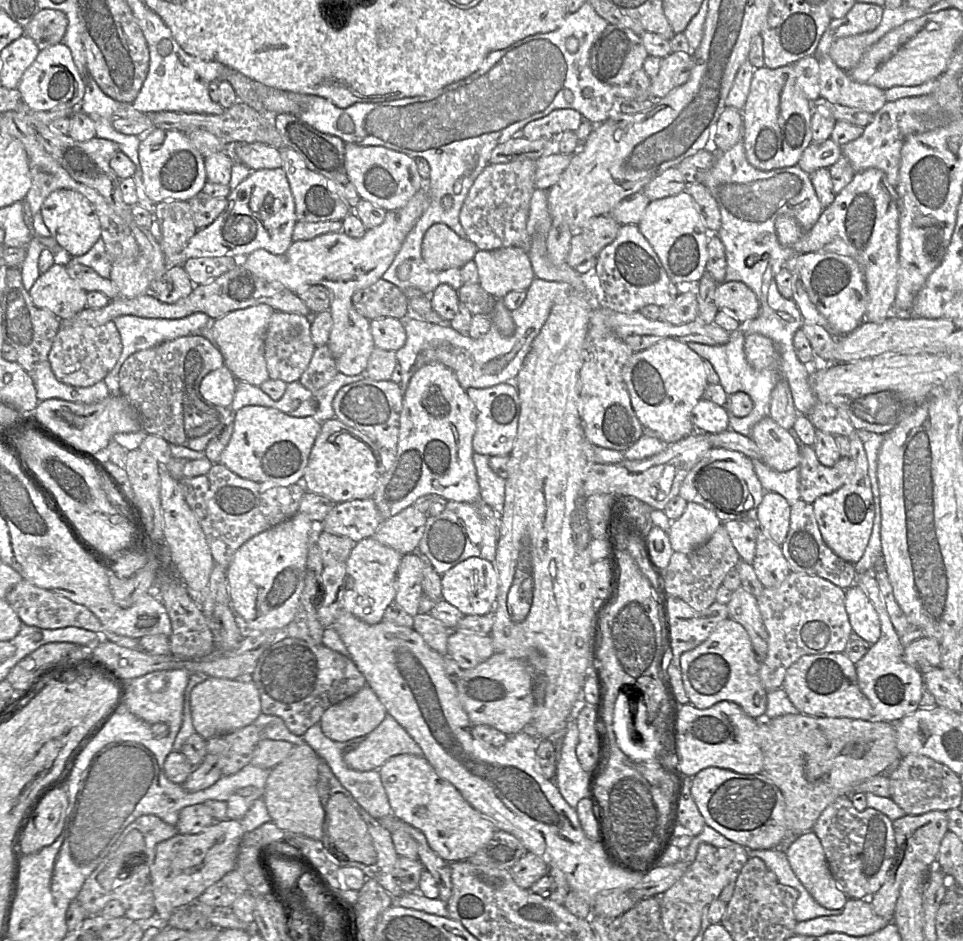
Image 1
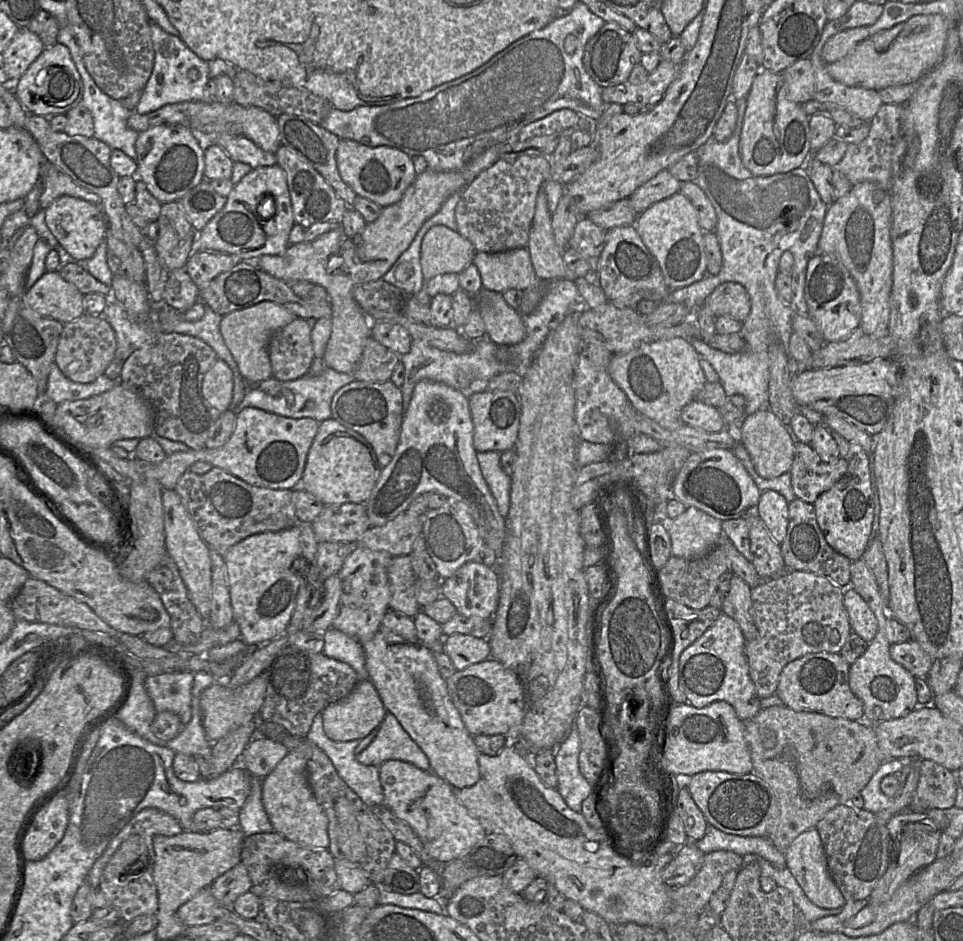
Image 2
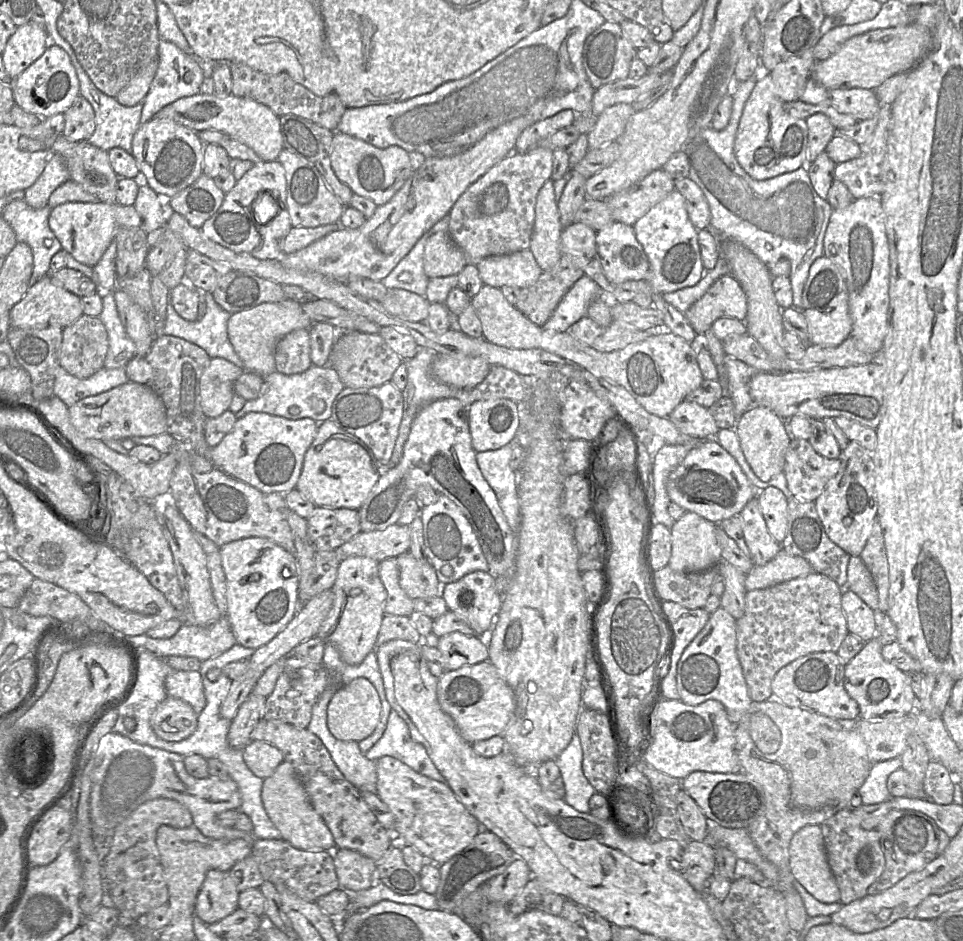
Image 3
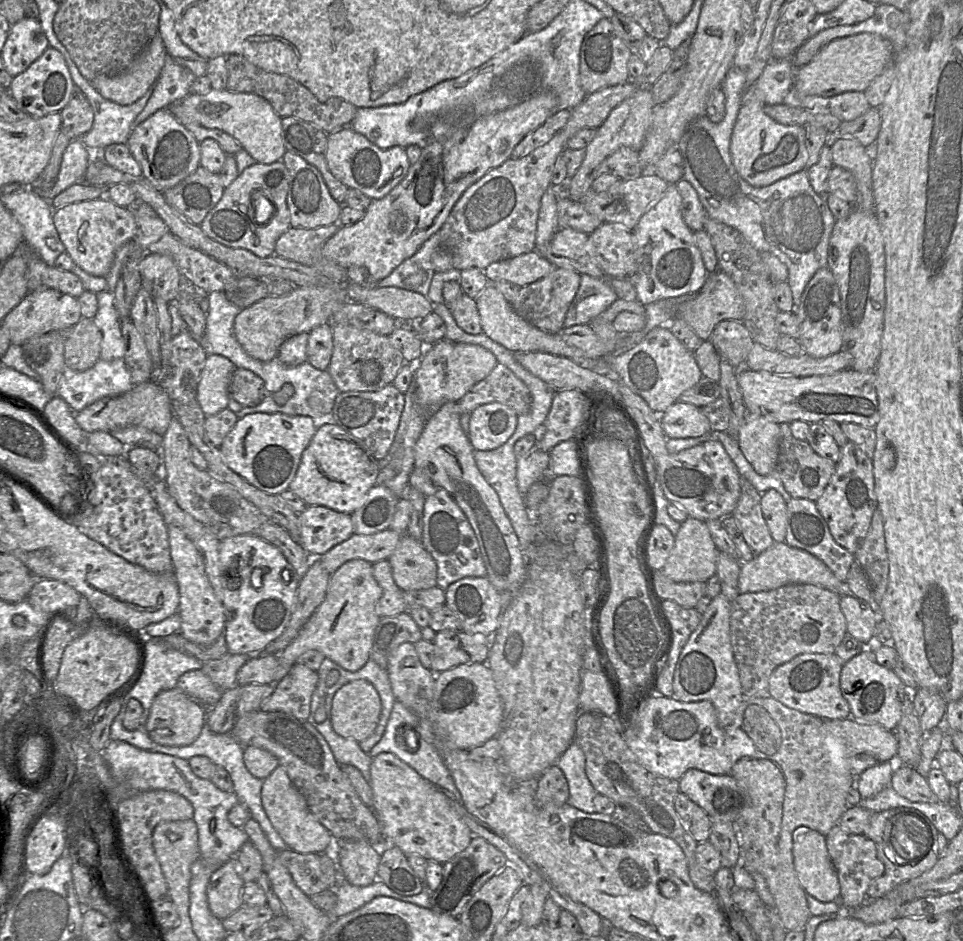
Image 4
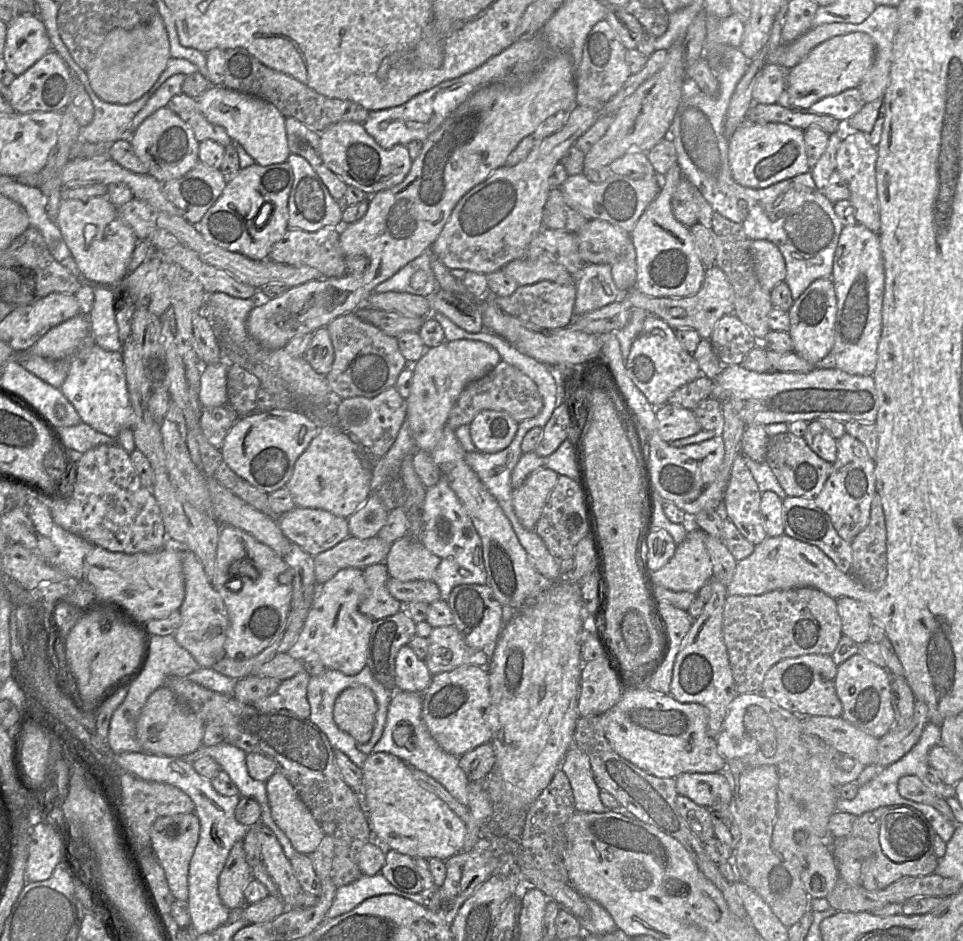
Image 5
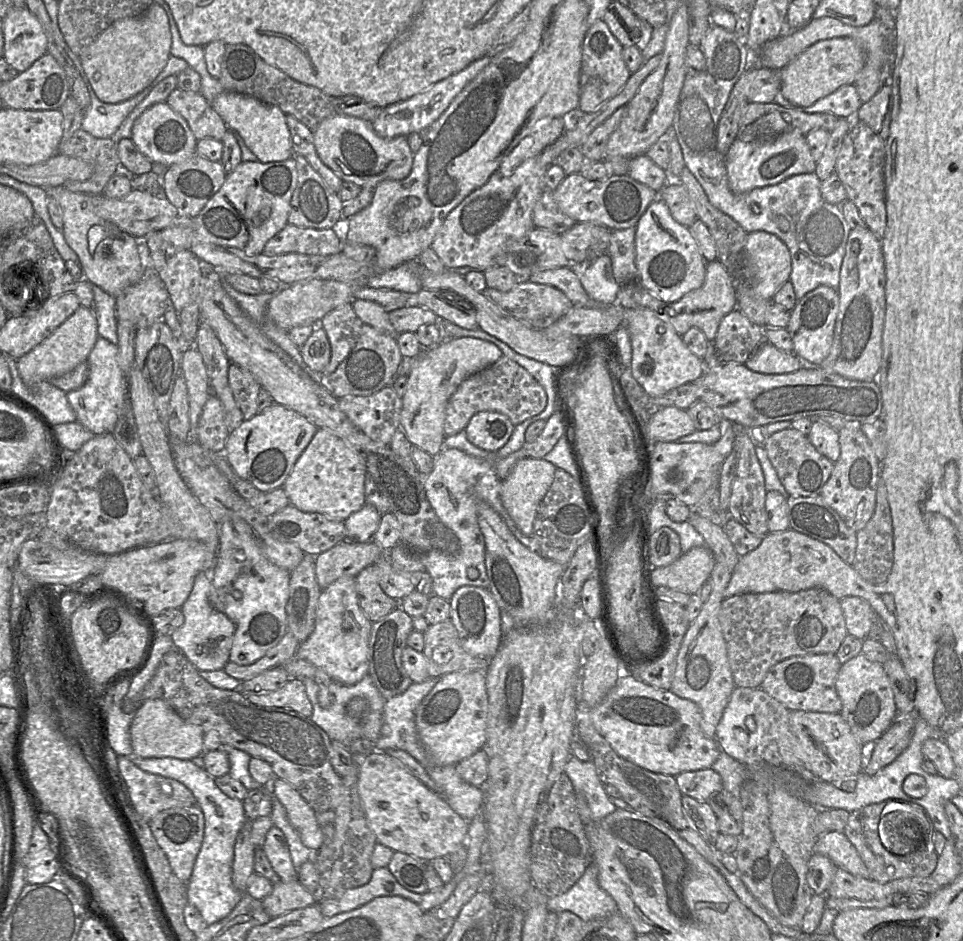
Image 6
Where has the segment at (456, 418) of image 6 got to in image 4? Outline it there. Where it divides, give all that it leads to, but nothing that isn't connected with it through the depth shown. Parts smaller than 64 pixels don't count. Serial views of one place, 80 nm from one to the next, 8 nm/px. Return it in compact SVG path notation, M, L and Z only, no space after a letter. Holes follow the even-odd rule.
M499 362L487 377L476 383L457 402L457 405L461 415L492 402L507 405L518 415L527 413L531 407L531 395L525 383Z

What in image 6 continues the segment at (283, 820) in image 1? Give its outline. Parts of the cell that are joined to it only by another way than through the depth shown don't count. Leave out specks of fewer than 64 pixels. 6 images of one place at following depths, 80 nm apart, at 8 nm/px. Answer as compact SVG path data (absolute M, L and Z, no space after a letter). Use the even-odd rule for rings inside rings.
M274 778L271 782L271 793L285 807L287 817L299 833L303 845L316 852L324 844L324 835L313 808L284 779Z

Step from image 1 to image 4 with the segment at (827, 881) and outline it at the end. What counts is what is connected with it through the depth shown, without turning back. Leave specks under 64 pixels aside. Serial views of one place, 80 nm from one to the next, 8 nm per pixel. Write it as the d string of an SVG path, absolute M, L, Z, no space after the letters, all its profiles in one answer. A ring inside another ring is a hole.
M798 827L792 837L794 867L806 893L820 902L838 901L840 884L825 836L808 827Z

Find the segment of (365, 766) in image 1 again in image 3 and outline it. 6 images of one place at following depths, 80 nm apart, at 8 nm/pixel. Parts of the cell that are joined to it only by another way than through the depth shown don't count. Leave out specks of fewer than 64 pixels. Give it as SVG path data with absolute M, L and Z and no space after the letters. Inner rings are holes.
M394 710L389 715L382 737L364 755L372 761L383 756L394 757L414 771L446 783L424 746L411 738L406 722Z

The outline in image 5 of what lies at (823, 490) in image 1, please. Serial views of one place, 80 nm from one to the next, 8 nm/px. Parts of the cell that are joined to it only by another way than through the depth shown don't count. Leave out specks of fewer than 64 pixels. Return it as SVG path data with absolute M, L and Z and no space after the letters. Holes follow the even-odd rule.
M791 432L778 433L770 438L766 462L790 497L814 499L820 494L833 471L833 464L813 452L803 437L797 437Z

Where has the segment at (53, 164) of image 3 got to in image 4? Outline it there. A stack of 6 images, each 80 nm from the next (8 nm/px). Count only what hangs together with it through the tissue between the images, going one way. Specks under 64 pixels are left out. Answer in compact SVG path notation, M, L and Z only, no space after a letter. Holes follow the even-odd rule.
M81 139L71 140L65 149L60 170L53 186L48 190L34 190L39 196L51 201L63 190L75 183L83 183L83 178L94 152L89 150Z

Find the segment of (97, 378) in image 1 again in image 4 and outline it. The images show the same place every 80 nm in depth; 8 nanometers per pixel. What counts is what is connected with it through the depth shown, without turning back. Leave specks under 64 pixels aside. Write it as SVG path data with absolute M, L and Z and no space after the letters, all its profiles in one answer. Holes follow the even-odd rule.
M82 317L64 340L65 365L75 371L85 371L100 359L102 333L93 318Z

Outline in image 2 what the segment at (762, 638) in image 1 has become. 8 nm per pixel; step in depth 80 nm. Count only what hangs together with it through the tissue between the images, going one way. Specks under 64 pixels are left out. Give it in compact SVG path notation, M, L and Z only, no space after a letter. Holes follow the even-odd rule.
M734 575L722 604L722 612L738 623L746 641L754 640L758 636L751 615L751 605L751 587L743 579Z

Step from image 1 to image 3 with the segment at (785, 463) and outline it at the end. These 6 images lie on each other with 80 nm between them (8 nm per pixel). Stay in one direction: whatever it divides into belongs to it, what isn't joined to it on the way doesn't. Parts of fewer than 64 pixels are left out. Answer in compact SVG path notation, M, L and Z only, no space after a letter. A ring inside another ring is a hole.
M753 404L751 408L739 417L735 423L735 427L733 428L739 438L740 446L747 462L756 476L764 482L771 480L774 476L783 472L784 469L785 454L791 441L790 437L786 433L784 420L789 419L781 419L768 408Z

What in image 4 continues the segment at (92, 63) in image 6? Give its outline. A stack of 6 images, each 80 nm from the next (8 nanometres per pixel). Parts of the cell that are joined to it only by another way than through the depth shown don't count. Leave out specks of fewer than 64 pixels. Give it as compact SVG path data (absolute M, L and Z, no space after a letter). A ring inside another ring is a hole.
M157 32L129 67L115 74L100 74L90 83L103 98L119 105L131 105L156 82L166 55Z

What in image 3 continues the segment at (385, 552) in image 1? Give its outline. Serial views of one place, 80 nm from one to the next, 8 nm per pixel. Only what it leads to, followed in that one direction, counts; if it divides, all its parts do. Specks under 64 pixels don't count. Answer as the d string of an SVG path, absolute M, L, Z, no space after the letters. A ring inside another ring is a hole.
M361 556L348 557L340 562L331 588L333 603L316 635L325 644L333 645L342 661L349 665L359 665L371 651L375 651L387 598L387 592L379 577L379 563Z

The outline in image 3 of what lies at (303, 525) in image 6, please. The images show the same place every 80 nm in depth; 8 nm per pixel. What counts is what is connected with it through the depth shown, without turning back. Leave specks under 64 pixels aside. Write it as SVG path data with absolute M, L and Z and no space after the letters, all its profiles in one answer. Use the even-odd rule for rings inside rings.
M316 506L307 518L307 537L315 552L333 551L359 532L358 510Z

